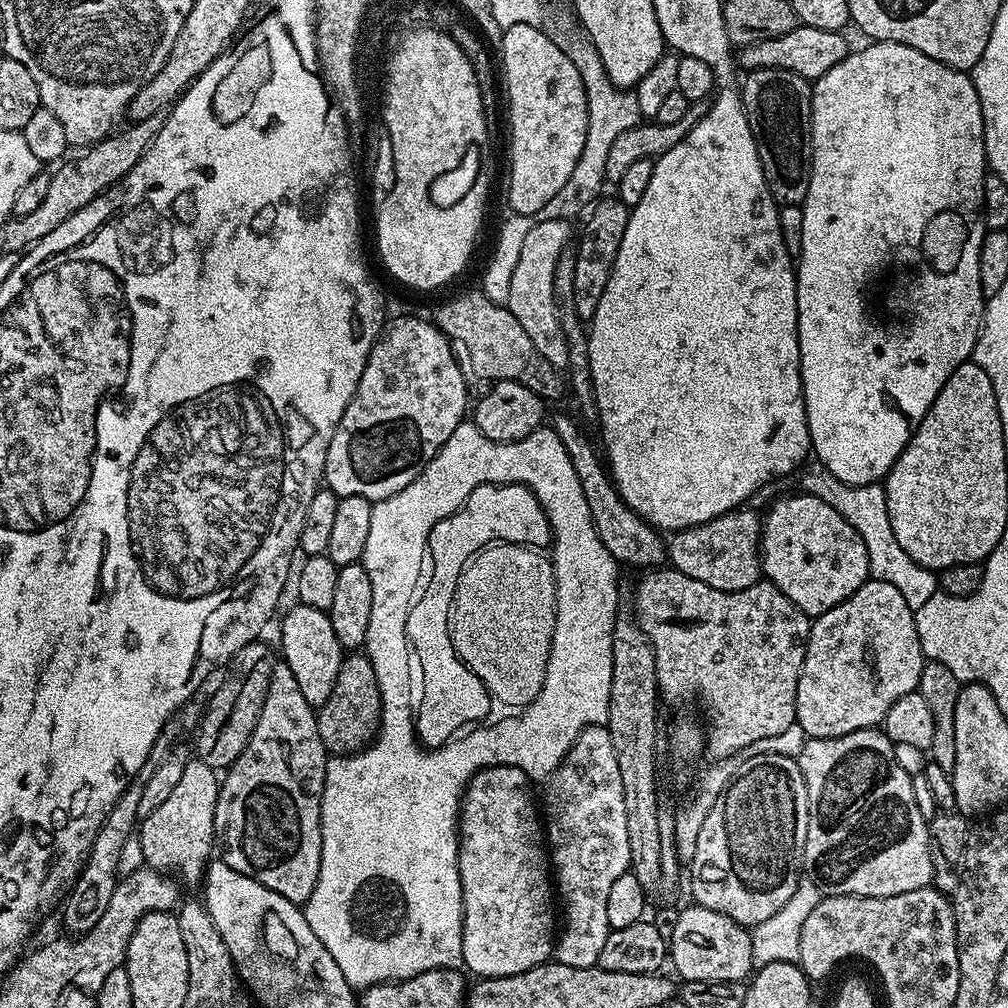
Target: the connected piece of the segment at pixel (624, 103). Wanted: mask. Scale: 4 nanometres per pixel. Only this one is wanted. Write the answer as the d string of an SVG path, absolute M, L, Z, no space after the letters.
M587 40L582 43L582 51L573 55L575 65L582 74L583 86L587 92L588 126L586 143L575 163L574 171L567 179L565 186L560 191L568 192L572 196L572 204L584 204L605 183L605 164L609 156L610 146L618 134L630 129L641 121L642 115L639 110L637 94L633 89L620 88L610 82L606 68L602 66L602 58Z

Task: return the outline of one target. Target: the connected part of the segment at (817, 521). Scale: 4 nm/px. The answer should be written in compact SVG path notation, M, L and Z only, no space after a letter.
M816 496L780 500L762 520L762 572L776 589L810 618L821 616L869 579L868 551L847 522Z

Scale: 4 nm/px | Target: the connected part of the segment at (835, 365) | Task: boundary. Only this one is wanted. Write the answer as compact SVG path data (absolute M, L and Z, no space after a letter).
M887 42L869 43L869 48L864 48L861 52L853 51L834 70L826 70L810 88L810 167L806 172L806 187L804 199L800 213L802 214L802 226L800 227L800 256L795 261L796 270L796 341L800 351L800 386L804 397L804 413L808 419L808 438L811 451L816 452L820 459L819 467L835 480L841 480L844 484L853 486L858 484L875 484L883 481L888 475L888 471L894 466L898 454L902 454L904 447L908 445L909 438L913 431L922 422L924 415L930 410L934 398L946 386L946 378L958 370L958 366L969 363L974 349L976 349L976 339L980 333L980 323L984 321L984 305L986 303L986 293L980 287L980 242L982 239L982 201L984 198L984 177L986 175L986 157L984 154L984 115L980 99L976 93L976 88L972 84L972 77L967 71L959 68L948 68L944 64L938 63L934 58L922 54L905 44L889 44Z

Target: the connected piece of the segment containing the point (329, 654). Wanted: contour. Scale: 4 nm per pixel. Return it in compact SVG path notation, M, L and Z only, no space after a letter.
M296 602L296 605L285 614L284 621L280 624L280 648L284 651L283 663L287 665L290 674L294 676L294 682L298 682L298 690L302 690L306 702L313 706L324 704L330 694L342 659L342 645L334 634L334 626L330 622L327 611L303 602Z

